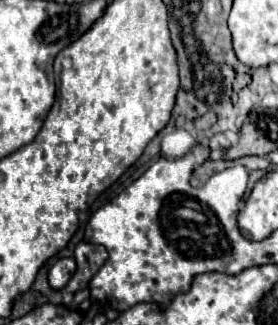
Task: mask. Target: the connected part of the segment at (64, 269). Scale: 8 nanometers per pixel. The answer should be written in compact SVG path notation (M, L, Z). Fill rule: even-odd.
M59 258L53 268L49 270L49 286L53 290L63 290L69 278L75 272L75 260L73 258Z

